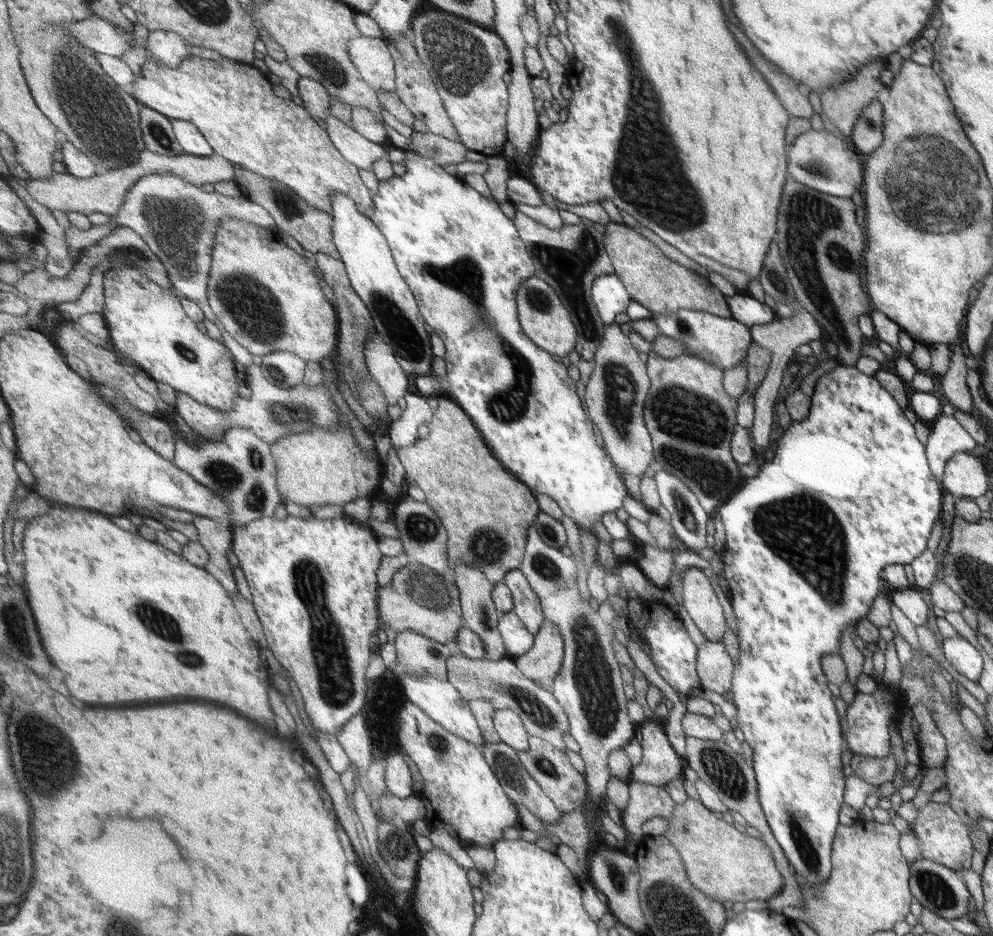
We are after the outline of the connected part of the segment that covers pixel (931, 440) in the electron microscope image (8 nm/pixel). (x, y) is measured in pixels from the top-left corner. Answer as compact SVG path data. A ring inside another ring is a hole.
M939 414L931 422L925 444L927 462L930 462L930 471L934 478L941 480L947 460L955 453L973 450L976 442L953 416Z

